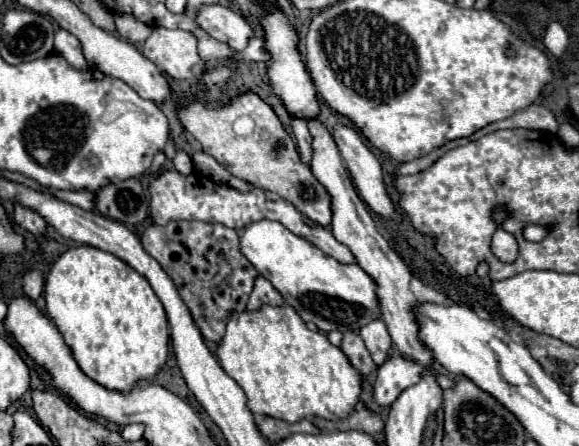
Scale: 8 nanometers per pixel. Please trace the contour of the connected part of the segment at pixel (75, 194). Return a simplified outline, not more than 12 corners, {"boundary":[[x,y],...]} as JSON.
{"boundary":[[52,191],[58,199],[94,211],[94,195],[82,191]]}

